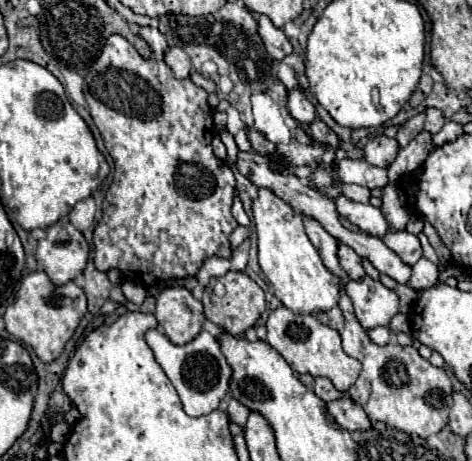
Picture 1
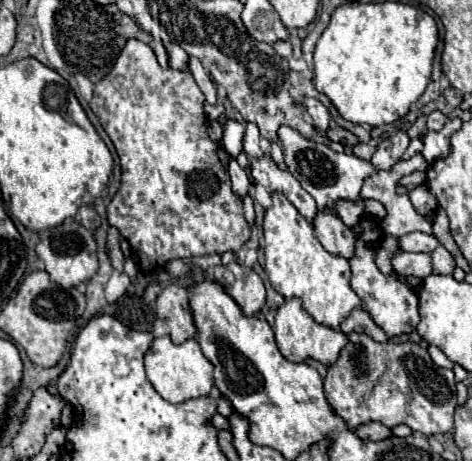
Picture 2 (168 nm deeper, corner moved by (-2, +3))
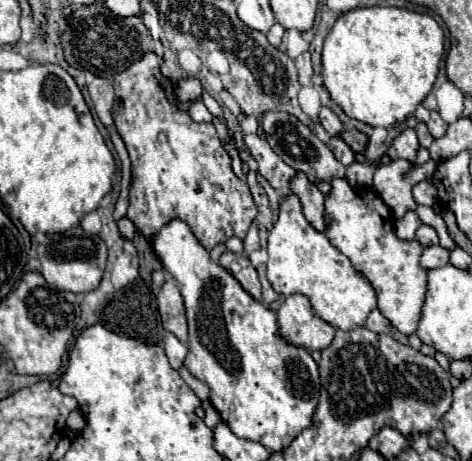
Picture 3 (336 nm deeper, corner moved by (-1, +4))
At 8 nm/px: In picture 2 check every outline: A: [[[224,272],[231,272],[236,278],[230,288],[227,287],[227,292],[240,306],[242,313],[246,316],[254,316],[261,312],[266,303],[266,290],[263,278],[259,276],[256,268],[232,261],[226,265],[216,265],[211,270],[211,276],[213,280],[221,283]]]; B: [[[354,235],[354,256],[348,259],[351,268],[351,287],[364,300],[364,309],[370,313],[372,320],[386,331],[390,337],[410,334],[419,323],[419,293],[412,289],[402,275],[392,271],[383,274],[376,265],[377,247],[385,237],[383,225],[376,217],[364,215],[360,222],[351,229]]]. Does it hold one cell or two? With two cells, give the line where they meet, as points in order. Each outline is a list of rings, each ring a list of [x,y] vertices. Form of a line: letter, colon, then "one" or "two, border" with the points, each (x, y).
A: one
B: one

